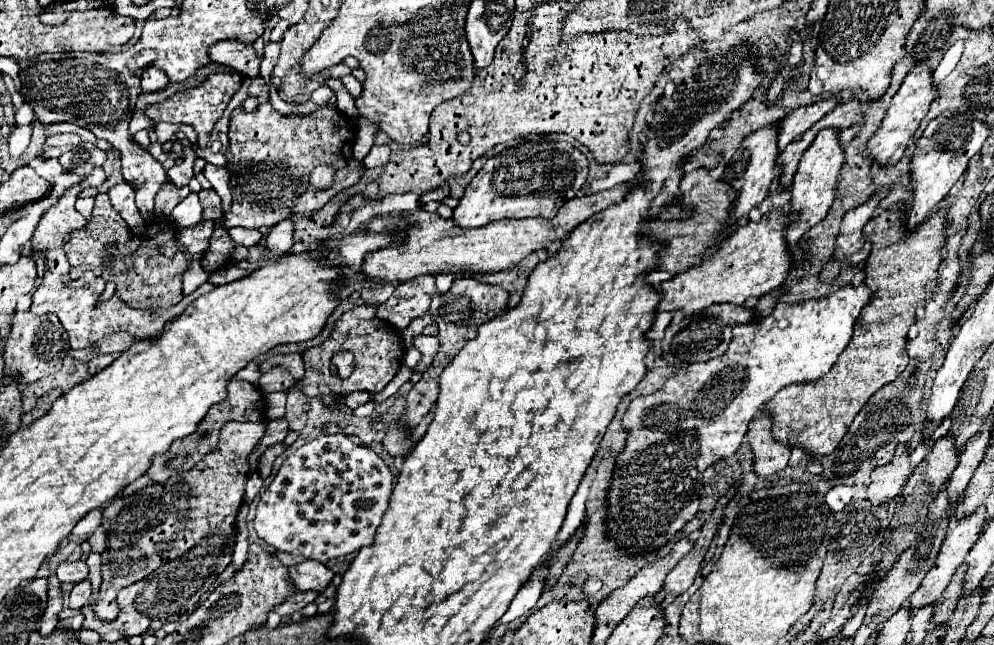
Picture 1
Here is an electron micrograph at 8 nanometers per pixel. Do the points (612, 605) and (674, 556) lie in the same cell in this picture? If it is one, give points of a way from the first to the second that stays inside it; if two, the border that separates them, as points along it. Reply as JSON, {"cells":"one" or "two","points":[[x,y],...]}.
{"cells":"one","points":[[642,580]]}

